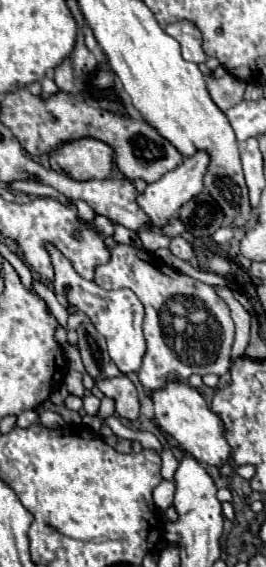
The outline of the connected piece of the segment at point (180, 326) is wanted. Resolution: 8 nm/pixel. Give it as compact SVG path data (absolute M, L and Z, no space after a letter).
M115 245L111 249L111 261L95 269L95 281L107 291L127 287L145 305L143 331L147 351L137 373L145 391L159 389L171 379L187 381L193 373L215 373L221 377L229 371L235 325L229 307L211 285L173 271L149 255L149 251L139 251L133 245Z

